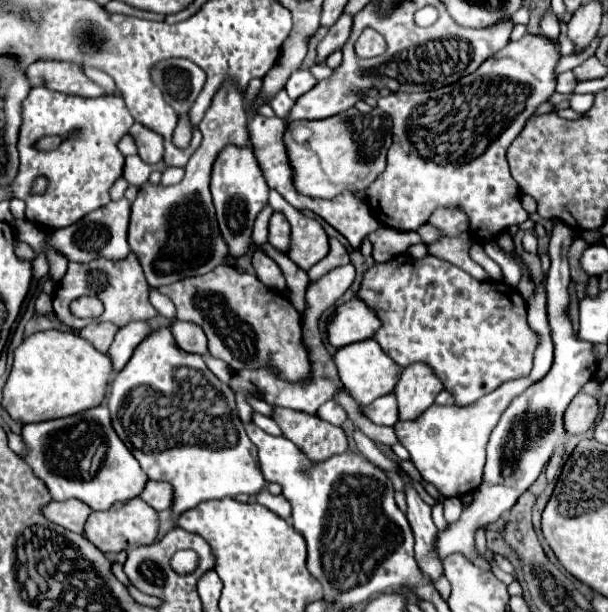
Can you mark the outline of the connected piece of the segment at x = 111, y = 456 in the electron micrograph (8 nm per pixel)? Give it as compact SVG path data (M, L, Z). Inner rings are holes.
M105 405L65 419L29 423L23 427L21 435L29 447L25 461L47 485L53 501L73 497L87 503L93 511L107 511L119 501L139 497L149 481L137 459L113 431L109 409Z

